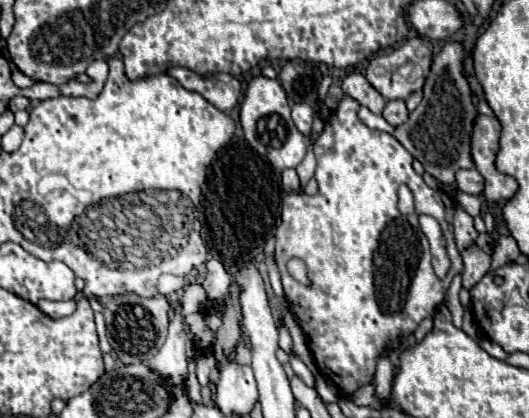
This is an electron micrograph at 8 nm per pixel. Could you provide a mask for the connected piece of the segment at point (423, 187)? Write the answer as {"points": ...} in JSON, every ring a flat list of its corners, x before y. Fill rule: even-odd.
{"points":[[344,97,334,115,326,121,324,131,314,143,314,155,318,163,314,179,318,181,318,193,314,197,304,193,284,195,282,223,276,229,276,261,282,275,284,293,292,303,292,311,308,337,318,369,338,387,338,393,342,397,352,397,358,383,368,383,374,377,376,359,386,347,398,345,400,335,412,333,424,317,434,315,436,307,444,301,444,293,452,277,460,273,450,271,450,277,446,281,434,275,430,265,428,239,418,225,420,213,434,215,442,225,452,223,454,199,450,199,442,189,430,189,412,169,412,155,392,135,366,127,358,119,358,109,358,101],[400,183,406,183,414,193,414,215,404,217,398,211,396,191],[294,257,306,263,312,287,300,285,288,273,286,263]]}

